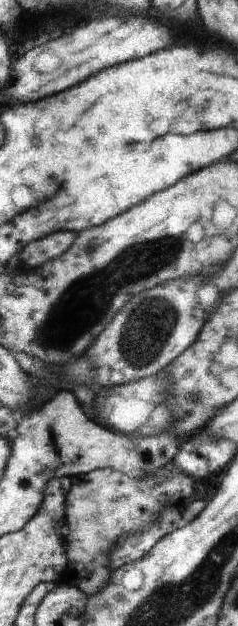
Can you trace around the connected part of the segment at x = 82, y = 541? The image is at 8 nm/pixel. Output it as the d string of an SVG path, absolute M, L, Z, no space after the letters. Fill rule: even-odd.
M172 464L139 479L113 469L95 469L90 473L80 474L70 479L72 485L66 502L66 551L69 566L63 572L62 582L78 587L88 596L97 594L110 581L112 572L109 567L110 554L119 540L151 528L158 522L165 507L175 506L178 510L182 510L181 506L193 498L195 485L198 484L198 480L181 469L175 468Z

